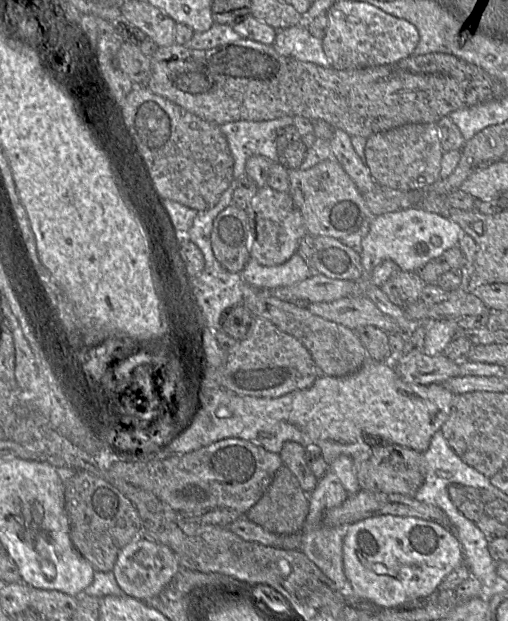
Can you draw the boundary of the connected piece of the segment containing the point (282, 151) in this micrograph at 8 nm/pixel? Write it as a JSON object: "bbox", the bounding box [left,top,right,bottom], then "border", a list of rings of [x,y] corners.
{"bbox":[276,125,308,169],"border":[[[293,125],[278,130],[276,135],[278,163],[286,169],[299,168],[308,149],[304,144],[303,136]]]}

